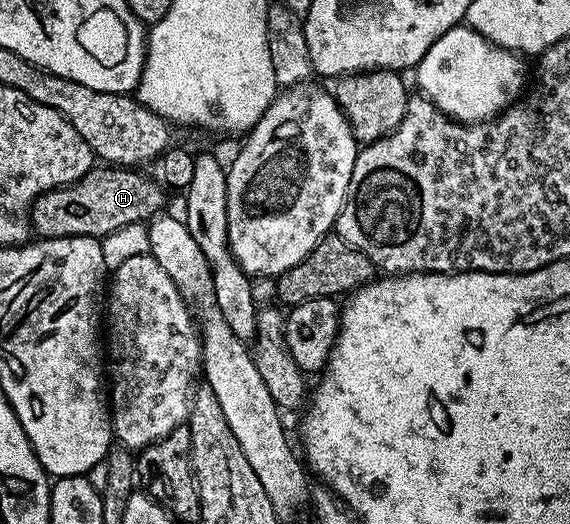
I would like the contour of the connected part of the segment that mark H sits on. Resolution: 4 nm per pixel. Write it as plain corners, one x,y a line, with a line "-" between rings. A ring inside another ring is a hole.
94,166
81,180
43,192
32,204
33,233
45,240
63,236
103,238
122,226
151,220
165,211
166,188
159,179
151,180
140,172
132,166

